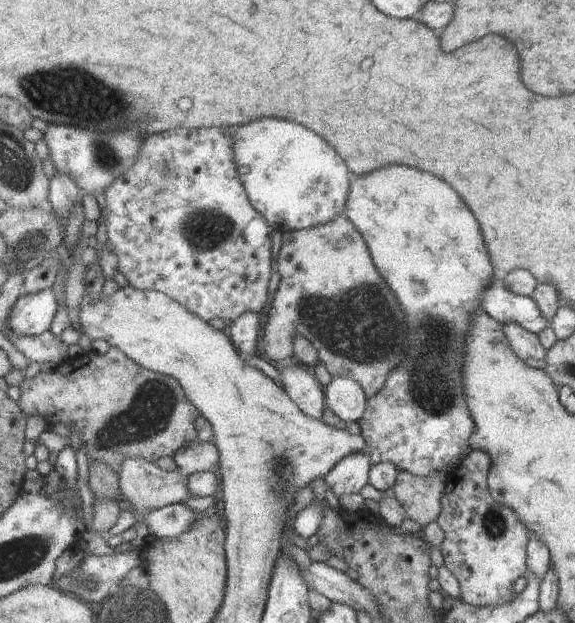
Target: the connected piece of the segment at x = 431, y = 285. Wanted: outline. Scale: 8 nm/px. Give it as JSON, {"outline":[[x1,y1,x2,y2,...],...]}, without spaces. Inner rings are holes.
{"outline":[[406,166,382,168,360,176,350,188,344,216,359,228,368,248,372,248,376,268,380,268,380,274,388,280,404,308,410,336,402,364,392,370,386,386,368,401,368,408,358,422,367,440,370,460,373,465,391,462,399,471,410,472,418,478,428,478,432,474,446,474,451,478,471,450,471,438,475,434,474,420,460,394,466,334,472,328,474,314,483,310,482,296,486,288,498,275,490,260,482,228,452,186,428,172]]}

